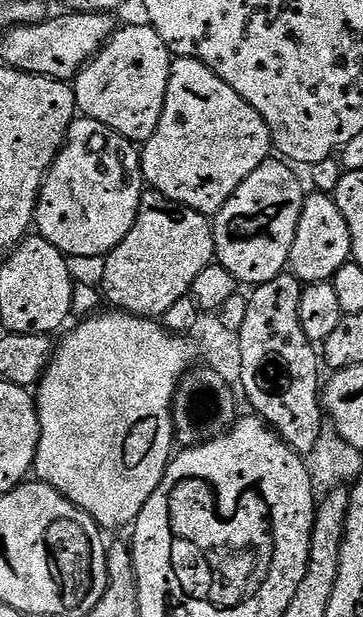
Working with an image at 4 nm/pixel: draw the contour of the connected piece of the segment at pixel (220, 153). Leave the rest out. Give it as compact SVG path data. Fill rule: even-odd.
M175 57L172 60L169 87L167 88L167 98L161 115L161 123L157 123L157 131L153 131L151 138L142 142L141 145L143 180L154 192L165 195L171 201L181 203L198 213L214 215L231 198L233 191L237 191L237 187L241 187L241 183L245 179L249 179L249 175L253 175L253 171L257 171L257 167L261 167L261 163L269 160L272 153L271 132L265 123L265 119L261 119L257 110L249 103L245 103L245 99L241 99L241 95L237 95L237 91L233 91L233 87L229 87L229 83L225 83L210 67L198 61L196 57Z

